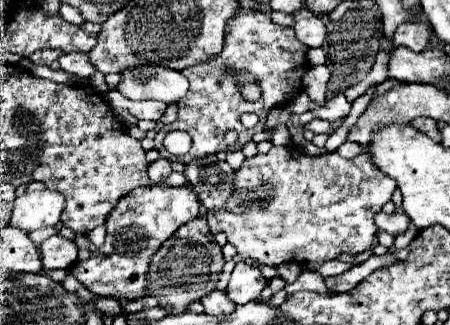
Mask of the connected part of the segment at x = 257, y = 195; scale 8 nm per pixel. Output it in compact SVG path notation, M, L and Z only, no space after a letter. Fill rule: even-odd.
M272 147L266 155L254 155L252 159L246 159L242 163L242 167L236 171L236 183L234 183L234 195L232 199L218 211L208 211L208 225L210 225L210 231L212 233L218 233L218 231L224 231L228 235L228 243L232 243L236 249L238 249L238 255L242 259L256 259L264 265L280 265L280 263L286 263L286 261L298 261L302 263L304 267L316 271L322 263L330 261L330 259L336 259L340 253L362 253L366 249L372 247L372 241L376 237L376 225L374 225L374 215L378 213L378 209L390 201L392 193L394 193L394 179L388 179L388 175L384 175L374 163L372 163L372 155L370 153L360 153L356 155L354 159L344 159L340 157L338 153L324 153L320 157L310 157L310 155L304 155L300 153L298 149L292 151L292 147Z

